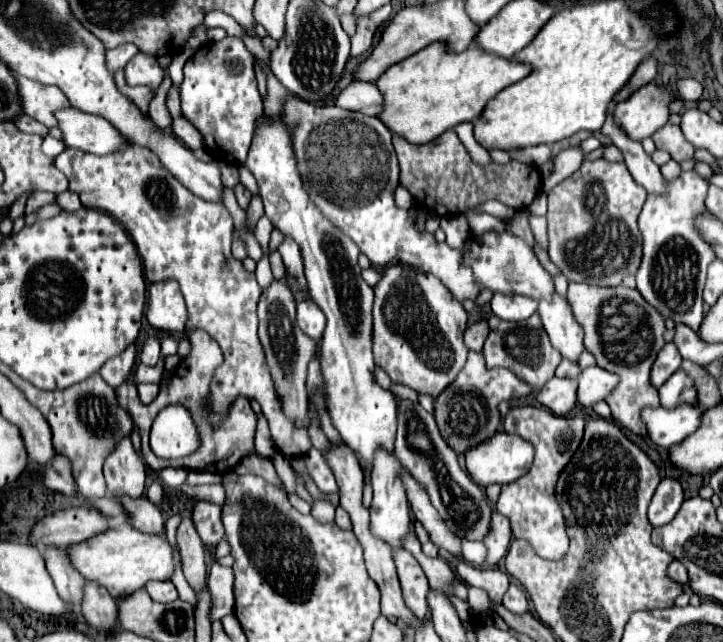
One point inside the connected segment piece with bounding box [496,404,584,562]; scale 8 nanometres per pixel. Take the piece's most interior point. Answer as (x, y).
(530, 504)

